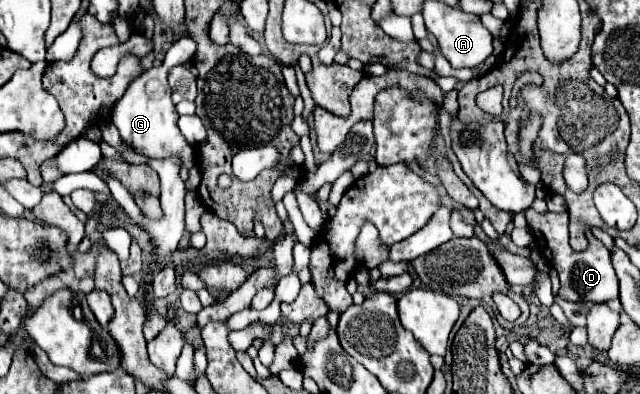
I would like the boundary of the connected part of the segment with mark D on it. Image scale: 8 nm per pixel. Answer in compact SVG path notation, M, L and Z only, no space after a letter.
M526 209L526 221L528 227L534 233L534 241L538 241L542 255L546 255L548 263L554 265L554 269L558 271L560 277L560 297L568 299L568 301L594 301L594 303L606 303L610 299L618 299L618 277L616 271L612 267L612 257L610 251L596 239L596 237L588 237L588 249L578 253L568 245L568 215L566 211L562 213L536 213L532 209Z

